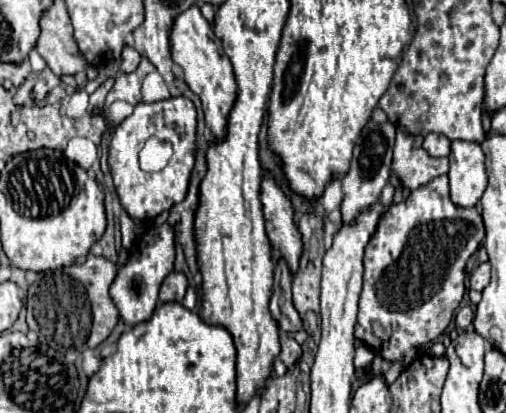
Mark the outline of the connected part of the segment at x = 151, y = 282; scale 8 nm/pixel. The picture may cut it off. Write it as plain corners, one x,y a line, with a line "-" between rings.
169,224
155,226
141,236
137,246
139,246
139,250
133,254
133,258
129,258
129,262
125,262
119,268
115,280
109,288
109,294
119,310
119,316
127,326
139,324
141,320
147,320
153,314
153,308
157,306
157,294
159,294
161,280
173,270
175,234

